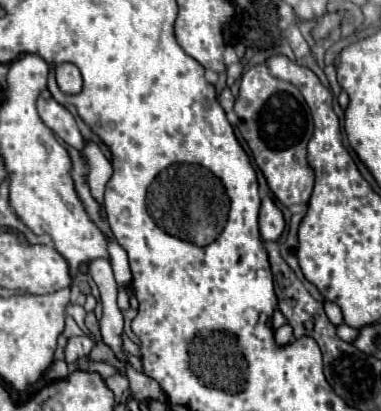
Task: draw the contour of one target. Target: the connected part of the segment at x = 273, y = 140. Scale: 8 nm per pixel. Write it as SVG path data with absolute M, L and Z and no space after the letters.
M261 63L251 67L241 77L235 113L239 117L237 127L249 145L255 163L263 171L273 195L285 207L307 203L315 183L315 173L307 161L307 143L313 135L313 119L301 91L293 83L273 77L269 67Z

